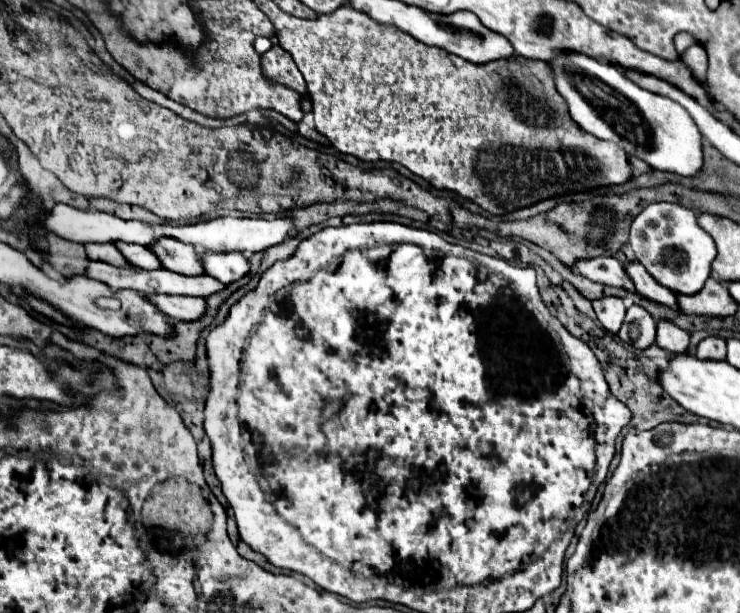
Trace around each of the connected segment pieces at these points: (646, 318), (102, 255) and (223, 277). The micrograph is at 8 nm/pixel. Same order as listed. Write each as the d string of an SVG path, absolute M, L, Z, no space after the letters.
M632 305L626 311L626 319L624 319L618 335L624 343L634 345L636 349L646 349L648 345L654 343L656 321L644 307Z
M84 243L84 249L86 249L88 259L102 259L102 261L114 265L114 267L120 267L120 265L132 267L132 265L122 257L122 253L120 253L116 247L112 247L110 243Z
M198 251L200 253L200 261L202 267L208 275L216 277L218 281L222 281L224 285L238 281L240 277L244 277L248 273L248 261L236 253L222 253L222 251Z

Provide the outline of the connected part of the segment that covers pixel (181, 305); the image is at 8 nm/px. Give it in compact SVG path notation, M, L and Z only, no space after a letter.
M146 295L170 319L194 321L204 313L204 299L190 295Z

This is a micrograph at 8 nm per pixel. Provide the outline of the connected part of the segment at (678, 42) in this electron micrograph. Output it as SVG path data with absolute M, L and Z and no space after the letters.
M682 32L675 36L674 43L680 56L688 47L697 43L697 41L690 34Z

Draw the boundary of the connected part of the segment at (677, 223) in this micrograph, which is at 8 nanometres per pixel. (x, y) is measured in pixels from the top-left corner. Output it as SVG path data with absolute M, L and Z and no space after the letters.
M652 203L648 205L630 227L630 245L640 261L658 283L670 291L682 291L686 295L698 293L704 281L710 277L712 261L716 255L714 239L698 225L698 217L692 209L678 203Z

